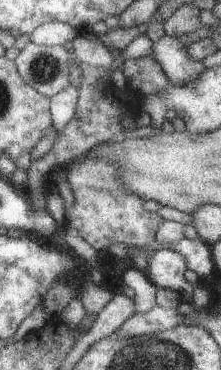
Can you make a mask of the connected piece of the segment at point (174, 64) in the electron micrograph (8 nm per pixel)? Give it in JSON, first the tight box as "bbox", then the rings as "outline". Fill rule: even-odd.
{"bbox":[151,35,205,86],"outline":[[[163,35],[158,41],[151,42],[151,49],[153,49],[151,57],[160,65],[171,86],[182,86],[183,84],[193,82],[205,69],[201,61],[198,62],[187,55],[187,52],[179,44],[176,37]]]}

